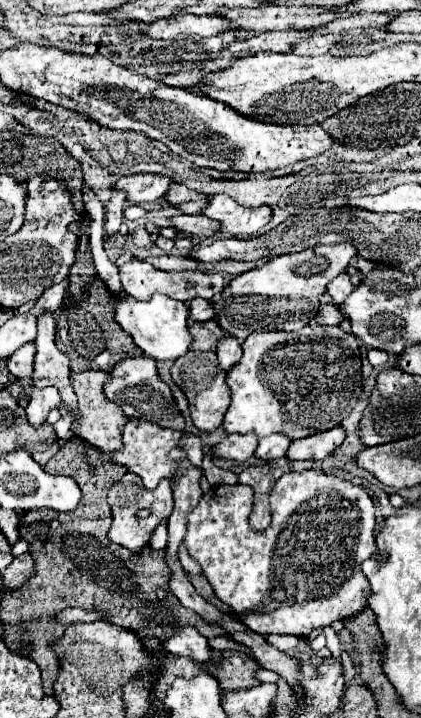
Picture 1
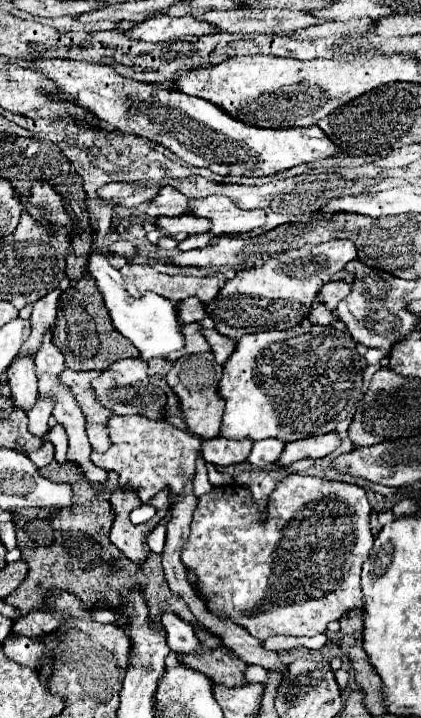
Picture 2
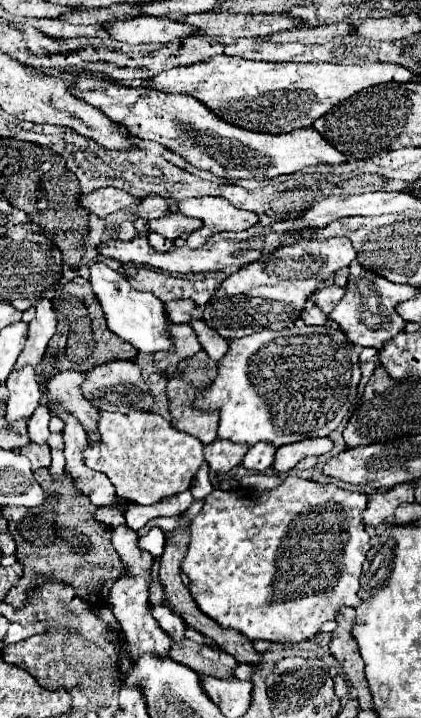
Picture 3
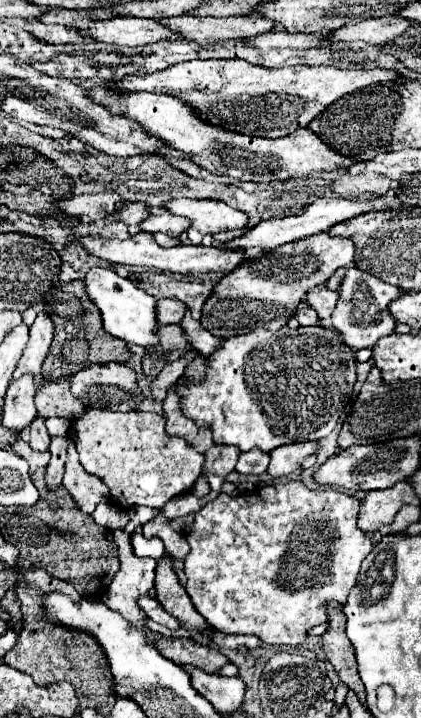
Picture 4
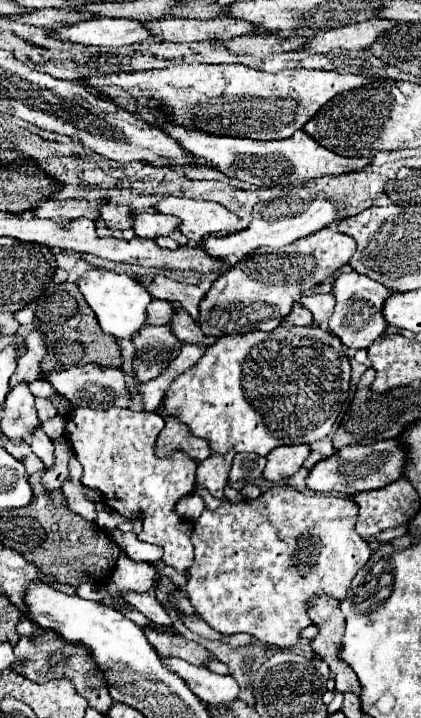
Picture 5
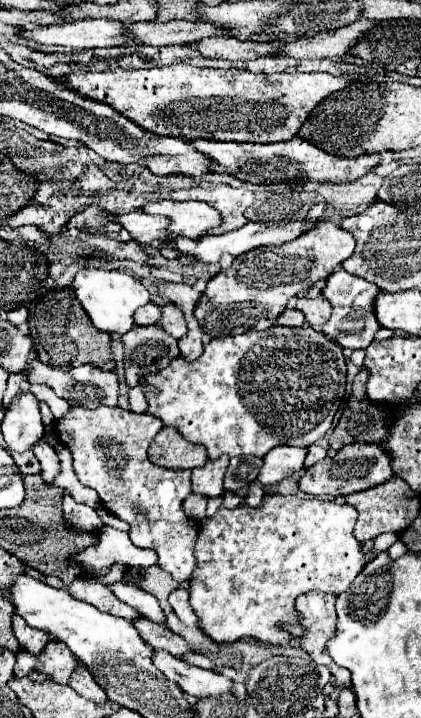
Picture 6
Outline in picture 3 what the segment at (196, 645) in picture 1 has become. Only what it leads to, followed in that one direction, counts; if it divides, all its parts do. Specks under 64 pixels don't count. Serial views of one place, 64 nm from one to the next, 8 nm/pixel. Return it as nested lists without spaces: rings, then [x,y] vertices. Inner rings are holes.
[[[150,606],[150,614],[172,640],[184,640],[186,624],[182,624],[182,620],[178,620],[178,616],[172,616],[172,612],[166,606]]]

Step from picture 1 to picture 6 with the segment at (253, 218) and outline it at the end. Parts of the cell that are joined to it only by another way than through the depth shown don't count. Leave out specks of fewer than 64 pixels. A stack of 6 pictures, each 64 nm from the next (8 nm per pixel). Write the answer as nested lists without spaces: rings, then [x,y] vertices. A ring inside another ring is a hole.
[[[162,200],[162,202],[148,202],[142,206],[142,210],[146,214],[166,216],[170,220],[166,226],[168,232],[192,240],[196,240],[198,236],[206,234],[208,230],[220,224],[220,214],[206,202]]]

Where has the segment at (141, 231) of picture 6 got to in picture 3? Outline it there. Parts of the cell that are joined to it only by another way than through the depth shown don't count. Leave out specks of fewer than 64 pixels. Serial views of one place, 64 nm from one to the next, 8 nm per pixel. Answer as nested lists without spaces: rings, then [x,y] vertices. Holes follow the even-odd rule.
[[[178,212],[148,222],[148,228],[150,228],[152,232],[158,232],[158,234],[162,234],[162,236],[166,236],[166,238],[172,238],[172,240],[182,238],[182,236],[198,230],[200,226],[202,226],[202,224],[198,224],[198,220],[186,218],[186,216],[178,214]]]

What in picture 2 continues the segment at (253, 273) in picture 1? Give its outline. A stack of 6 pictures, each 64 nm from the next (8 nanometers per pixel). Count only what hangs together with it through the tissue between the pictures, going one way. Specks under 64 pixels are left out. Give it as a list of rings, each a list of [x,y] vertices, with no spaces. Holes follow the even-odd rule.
[[[330,240],[316,246],[306,244],[296,250],[284,250],[258,268],[238,270],[206,306],[206,314],[212,316],[214,328],[232,340],[260,330],[286,330],[298,326],[306,320],[318,290],[354,258],[356,248],[350,240]]]

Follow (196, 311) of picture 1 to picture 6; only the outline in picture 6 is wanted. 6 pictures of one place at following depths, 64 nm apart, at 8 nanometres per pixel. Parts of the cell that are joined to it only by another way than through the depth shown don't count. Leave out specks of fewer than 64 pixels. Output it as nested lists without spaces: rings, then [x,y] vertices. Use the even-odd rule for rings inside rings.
[[[146,304],[146,306],[142,306],[142,308],[138,308],[136,310],[136,314],[134,314],[134,324],[138,324],[138,326],[148,326],[148,324],[156,324],[160,320],[160,306],[156,306],[156,304]]]

